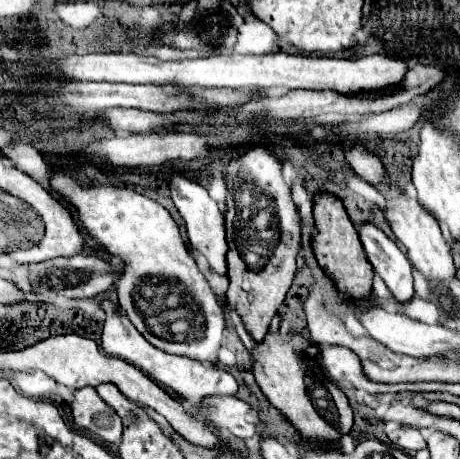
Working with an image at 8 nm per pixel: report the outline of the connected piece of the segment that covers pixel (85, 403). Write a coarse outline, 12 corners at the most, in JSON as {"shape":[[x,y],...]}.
{"shape":[[94,387],[76,391],[78,427],[118,443],[122,421]]}

